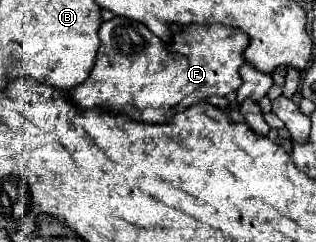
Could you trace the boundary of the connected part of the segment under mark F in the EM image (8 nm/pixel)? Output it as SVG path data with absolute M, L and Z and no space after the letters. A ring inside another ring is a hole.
M114 16L112 20L102 22L98 32L102 44L98 50L96 64L88 80L70 90L70 98L82 108L106 108L112 112L126 114L140 122L164 124L170 122L174 114L184 112L186 108L198 104L204 98L226 96L228 92L240 88L242 78L238 70L244 64L244 50L250 44L246 32L222 24L188 24L188 26L174 24L174 28L170 30L172 30L172 42L166 44L136 20Z

